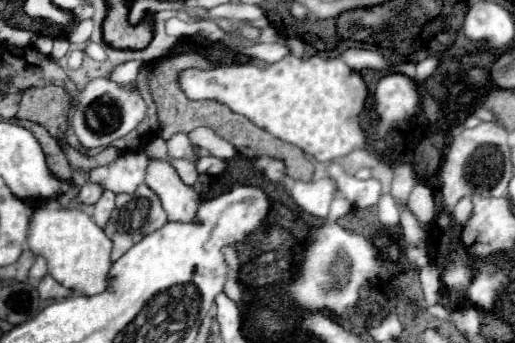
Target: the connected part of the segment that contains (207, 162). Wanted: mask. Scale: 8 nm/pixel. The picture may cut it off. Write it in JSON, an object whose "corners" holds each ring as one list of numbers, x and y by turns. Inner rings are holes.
{"corners":[[206,155,206,157,200,157,198,163,196,163,196,169,198,173,208,173,208,175,218,175,220,171,224,171,224,161,218,159,218,157,212,157,212,155]]}

